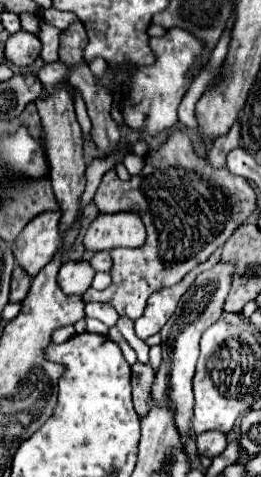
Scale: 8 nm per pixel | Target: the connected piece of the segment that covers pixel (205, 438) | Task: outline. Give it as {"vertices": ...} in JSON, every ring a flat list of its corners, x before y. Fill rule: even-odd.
{"vertices":[[201,433,197,435,197,449,201,455,213,459,227,447,227,439,223,433]]}

